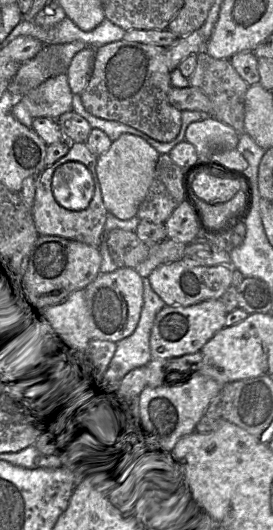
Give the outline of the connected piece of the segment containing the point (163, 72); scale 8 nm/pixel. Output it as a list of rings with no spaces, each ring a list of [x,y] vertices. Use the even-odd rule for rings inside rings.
[[[122,39],[94,49],[94,68],[81,94],[84,108],[98,118],[128,125],[159,142],[174,140],[181,130],[182,111],[168,100],[173,86],[166,64],[167,48]]]

